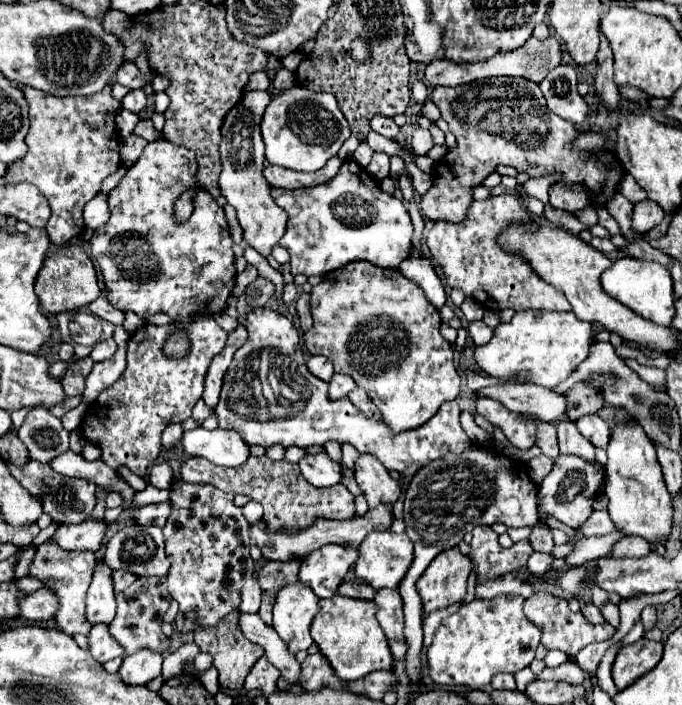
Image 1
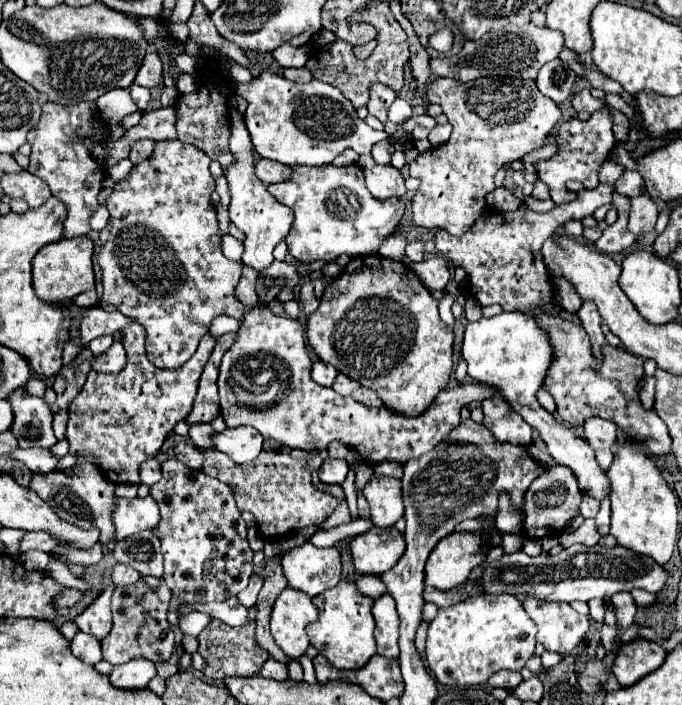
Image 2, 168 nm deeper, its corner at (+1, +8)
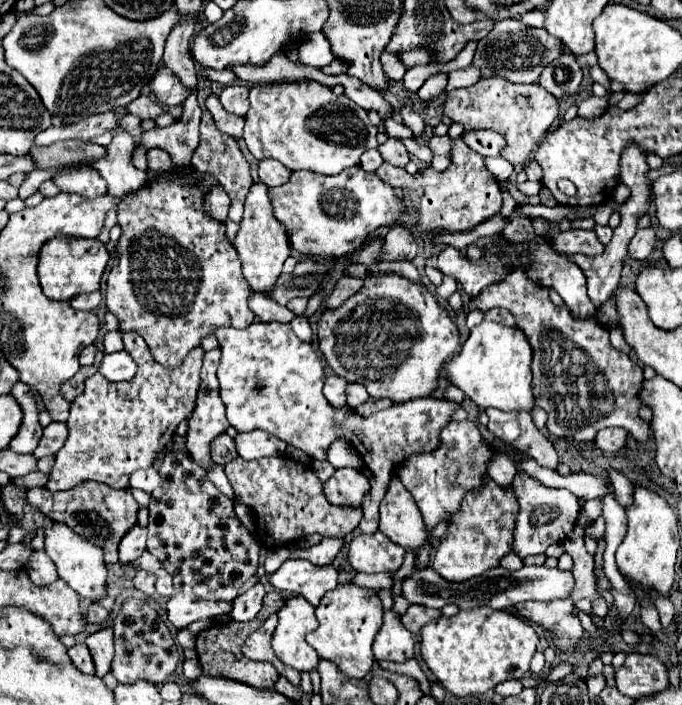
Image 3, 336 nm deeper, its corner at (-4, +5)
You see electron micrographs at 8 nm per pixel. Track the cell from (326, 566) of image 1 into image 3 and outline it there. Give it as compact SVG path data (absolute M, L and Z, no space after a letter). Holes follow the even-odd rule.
M288 559L274 575L270 575L270 583L276 591L300 595L310 605L318 607L324 593L338 585L338 571L332 565L316 567L306 559Z

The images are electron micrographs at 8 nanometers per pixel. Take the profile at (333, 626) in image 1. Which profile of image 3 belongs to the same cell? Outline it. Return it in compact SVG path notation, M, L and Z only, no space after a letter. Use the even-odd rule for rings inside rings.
M340 583L336 589L328 591L324 595L324 601L320 601L320 605L316 607L316 619L320 625L316 631L306 635L306 641L322 659L336 663L342 673L362 679L374 663L372 643L382 627L382 615L384 609L376 591L362 589L352 583Z

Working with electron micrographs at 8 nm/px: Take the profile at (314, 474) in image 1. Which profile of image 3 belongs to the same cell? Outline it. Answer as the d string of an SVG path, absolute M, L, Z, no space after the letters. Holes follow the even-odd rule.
M336 469L324 483L324 495L332 505L348 505L362 509L364 497L370 493L370 481L358 469Z

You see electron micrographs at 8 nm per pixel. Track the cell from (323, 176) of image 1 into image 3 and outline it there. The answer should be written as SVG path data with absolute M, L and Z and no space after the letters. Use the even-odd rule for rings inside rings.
M262 159L258 167L258 175L266 187L284 185L290 179L290 171L276 159Z

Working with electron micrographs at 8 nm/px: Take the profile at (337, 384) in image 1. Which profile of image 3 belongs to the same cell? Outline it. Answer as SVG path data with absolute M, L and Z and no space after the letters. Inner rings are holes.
M350 383L346 393L348 393L348 405L352 409L356 409L358 405L362 405L362 403L366 403L370 399L370 395L364 389L364 385L358 385L358 383Z

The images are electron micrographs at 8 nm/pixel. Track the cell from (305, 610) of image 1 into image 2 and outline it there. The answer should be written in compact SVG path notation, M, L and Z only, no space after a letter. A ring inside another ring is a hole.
M285 588L271 610L271 634L287 658L297 660L305 654L309 638L305 626L315 622L317 608L307 594L295 588Z

